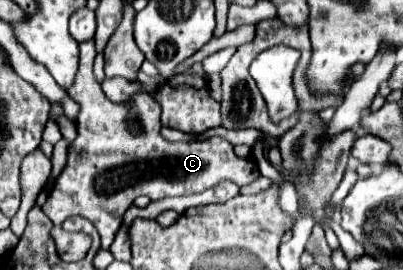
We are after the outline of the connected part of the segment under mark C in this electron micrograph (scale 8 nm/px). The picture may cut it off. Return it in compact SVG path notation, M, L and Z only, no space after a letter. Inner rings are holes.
M89 40L89 42L81 42L81 44L79 44L79 70L77 70L77 76L75 76L75 84L67 90L67 94L81 106L81 112L79 112L79 118L77 118L77 132L79 132L79 134L77 134L77 140L69 146L67 164L65 164L63 172L59 174L59 178L55 180L55 186L53 186L49 198L47 198L45 206L43 206L45 214L53 220L55 226L59 226L59 224L61 224L65 218L69 218L69 216L83 216L83 218L87 218L87 220L97 228L97 232L99 232L99 236L101 236L101 248L107 250L107 248L111 246L113 238L115 238L115 232L119 230L119 226L121 226L121 222L123 222L123 212L133 204L133 200L135 200L137 196L149 196L151 200L161 200L161 198L167 198L167 196L187 196L187 194L197 194L197 192L203 192L203 190L207 190L207 188L219 184L221 180L233 180L233 182L237 182L237 186L245 186L245 184L253 182L255 178L259 178L259 170L257 170L255 162L253 162L253 160L241 160L241 158L237 158L237 156L233 154L233 144L227 142L227 140L223 140L223 138L219 138L219 136L215 136L215 138L207 138L207 140L191 140L191 142L169 142L169 140L165 140L165 138L161 136L161 122L159 122L161 106L159 106L149 94L145 94L145 92L137 92L137 94L133 94L133 96L129 98L127 104L115 104L115 102L111 102L111 100L103 94L101 86L97 84L97 80L95 80L95 76L93 76L93 58L95 58L95 54L97 54L97 50L95 50L95 46L93 46L93 40ZM127 122L131 122L131 124L139 124L139 130L141 130L141 132L139 132L139 134L133 134L133 132L129 130Z

